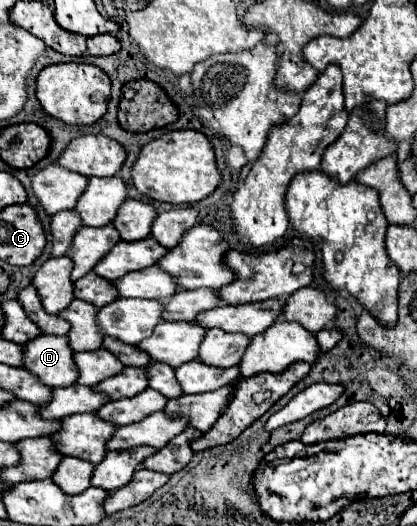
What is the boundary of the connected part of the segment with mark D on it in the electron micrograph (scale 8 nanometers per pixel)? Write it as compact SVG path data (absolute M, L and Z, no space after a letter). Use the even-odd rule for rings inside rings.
M36 336L22 344L22 368L50 388L70 386L78 378L66 336Z

